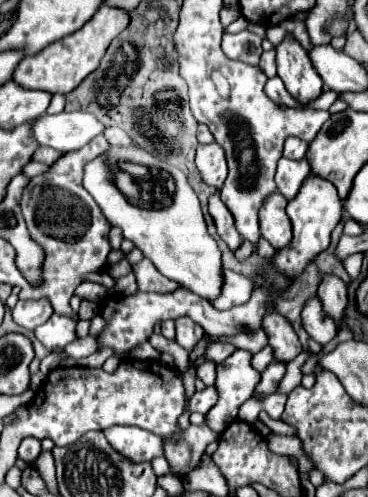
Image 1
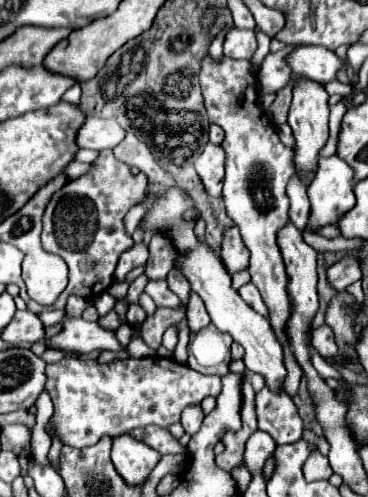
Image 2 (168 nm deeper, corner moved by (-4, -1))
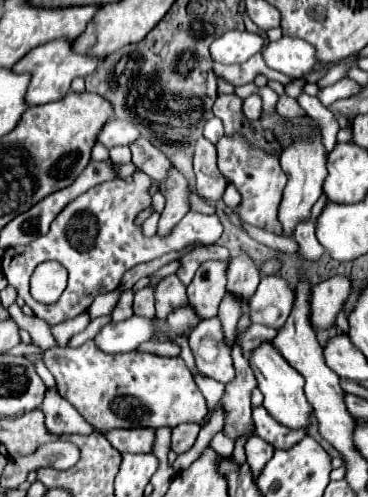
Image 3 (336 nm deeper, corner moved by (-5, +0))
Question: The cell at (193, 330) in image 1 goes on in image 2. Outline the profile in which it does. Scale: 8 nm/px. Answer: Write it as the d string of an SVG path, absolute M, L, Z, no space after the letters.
M190 292L190 300L188 300L188 310L186 310L186 318L188 318L188 326L192 332L204 328L210 324L210 316L206 312L206 306L204 306L204 300L196 294L196 292Z

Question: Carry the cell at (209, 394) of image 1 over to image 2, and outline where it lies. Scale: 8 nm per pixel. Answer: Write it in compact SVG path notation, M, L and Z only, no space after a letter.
M190 406L188 410L184 410L184 414L182 414L182 426L184 426L186 434L194 436L200 430L202 420L204 420L204 414L202 414L200 406Z

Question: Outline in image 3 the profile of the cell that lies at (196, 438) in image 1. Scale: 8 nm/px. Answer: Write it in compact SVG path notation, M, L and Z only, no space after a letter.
M141 427L141 429L113 429L105 433L111 445L121 453L151 453L155 445L155 429Z

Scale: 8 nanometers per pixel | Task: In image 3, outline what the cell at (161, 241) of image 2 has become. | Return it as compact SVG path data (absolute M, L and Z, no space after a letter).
M177 169L169 171L169 179L161 187L163 187L163 195L165 195L167 203L165 203L165 209L161 213L161 233L157 233L157 235L165 237L173 231L173 227L189 211L189 203L187 203L189 187L187 187L185 177Z

